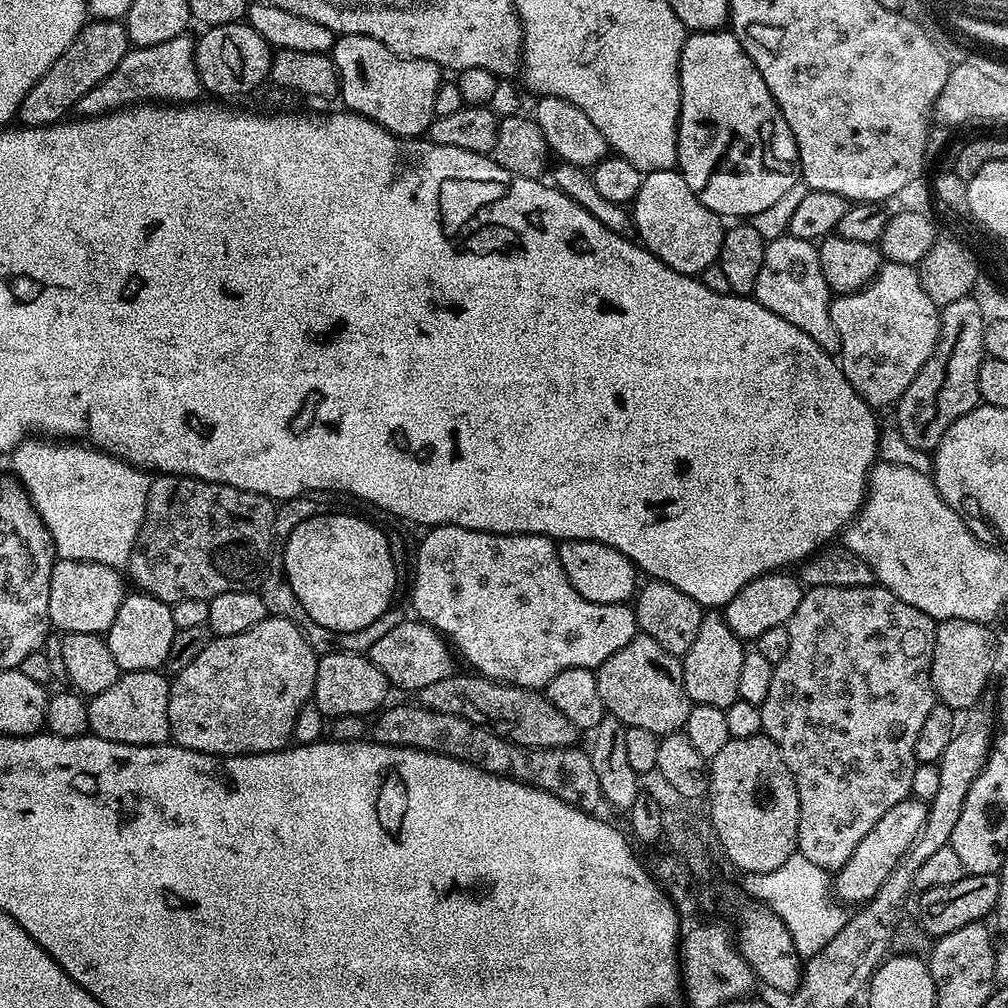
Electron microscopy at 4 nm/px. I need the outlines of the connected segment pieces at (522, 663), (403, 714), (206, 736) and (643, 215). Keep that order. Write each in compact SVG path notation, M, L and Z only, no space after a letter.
M453 524L432 526L425 532L428 533L421 538L420 545L416 548L416 577L412 580L412 608L416 612L413 613L425 624L436 629L445 640L450 642L451 647L459 655L461 652L465 662L469 664L467 667L473 673L491 680L503 680L506 684L522 682L525 688L544 690L547 689L550 678L554 678L554 674L562 674L562 670L571 668L595 670L599 668L602 662L606 662L606 658L610 658L610 654L618 654L618 650L622 650L622 646L626 646L626 642L630 642L638 635L636 613L627 603L595 604L582 598L582 594L578 594L578 590L574 590L574 586L570 586L570 578L566 578L566 570L562 570L557 541L551 540L549 536L533 536L531 532L517 536L503 536L497 532L466 530Z
M415 702L394 704L385 707L375 717L376 721L374 719L371 721L370 736L377 744L417 748L458 758L498 777L530 784L533 788L541 788L544 792L562 798L562 802L581 808L583 812L589 814L595 813L596 807L599 804L601 806L604 800L593 763L590 762L587 751L580 749L579 752L579 747L523 748L466 718L458 718L454 714L438 714L438 710L421 708Z
M284 614L269 615L267 620L242 630L242 634L218 636L186 666L186 670L171 677L170 730L171 739L181 748L209 752L212 756L238 756L254 752L276 752L289 747L294 720L304 704L312 700L318 674L318 652L300 633L295 619Z
M667 168L647 173L641 179L630 211L635 235L640 235L639 243L676 272L699 277L706 266L719 261L726 224L697 193L690 190L690 186L686 186L686 178L678 170Z

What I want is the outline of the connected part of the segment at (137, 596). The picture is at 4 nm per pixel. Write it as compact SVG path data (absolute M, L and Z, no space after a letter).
M139 590L125 595L118 610L118 618L110 625L106 639L114 662L118 662L121 673L155 672L164 668L166 654L170 654L170 642L174 642L177 628L174 626L172 605L163 604L158 598Z

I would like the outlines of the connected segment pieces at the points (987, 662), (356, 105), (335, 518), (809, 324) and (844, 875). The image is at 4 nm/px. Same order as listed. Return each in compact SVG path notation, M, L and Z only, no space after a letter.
M962 618L939 621L934 634L932 689L941 704L957 710L977 707L980 695L988 688L992 667L996 664L996 636L987 624L966 622Z
M355 32L349 36L340 34L332 45L331 58L336 67L336 73L340 75L339 99L344 100L343 107L349 112L357 112L359 116L365 116L378 126L382 126L387 132L405 138L420 138L427 133L432 121L436 119L435 98L442 83L442 69L440 65L429 60L419 60L409 56L394 54L378 38L363 36Z
M347 510L306 518L306 522L302 522L288 535L288 541L284 547L284 569L288 575L287 587L291 590L295 600L302 602L303 615L309 616L318 627L325 628L328 632L356 632L360 627L368 628L375 620L382 619L384 611L392 604L392 595L396 592L396 568L398 568L398 561L392 557L389 537L384 537L383 530L375 528L370 521L363 520L360 516L351 516Z
M787 234L765 243L764 257L754 291L754 299L766 306L766 310L774 310L778 318L786 318L802 334L810 334L822 350L833 354L839 353L840 339L838 330L834 330L834 322L830 322L830 306L833 297L826 286L826 278L822 278L822 270L816 253L817 245L811 240L799 240Z
M915 798L898 802L898 806L886 810L886 814L878 818L874 830L870 830L870 834L866 834L866 838L855 847L849 861L835 873L834 895L836 899L847 902L849 905L852 903L852 906L863 906L872 900L874 894L878 894L882 882L886 882L890 870L898 866L906 850L910 850L914 838L918 838L918 834L926 826L927 817L928 804Z

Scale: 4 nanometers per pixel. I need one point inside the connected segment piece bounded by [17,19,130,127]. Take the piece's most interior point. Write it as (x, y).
(100, 45)

